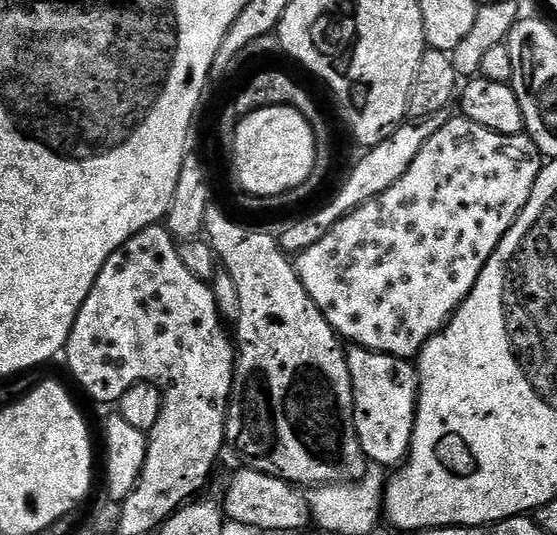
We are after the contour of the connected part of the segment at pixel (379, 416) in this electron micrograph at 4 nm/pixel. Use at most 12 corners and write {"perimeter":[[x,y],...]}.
{"perimeter":[[347,347],[355,424],[372,464],[411,453],[416,364]]}

